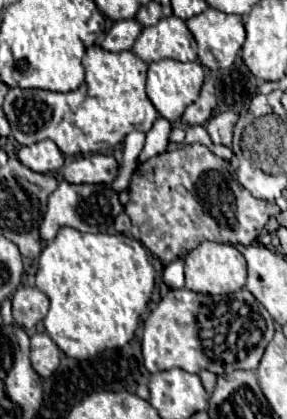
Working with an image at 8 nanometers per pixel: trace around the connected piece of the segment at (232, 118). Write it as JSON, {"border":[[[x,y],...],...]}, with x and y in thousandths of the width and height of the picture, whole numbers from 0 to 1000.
{"border":[[[784,265],[784,270],[763,270],[742,284],[728,284],[721,298],[714,298],[714,308],[721,308],[735,337],[749,346],[798,351],[805,346],[805,327],[812,327],[819,289],[826,289],[826,274],[812,265]]]}

